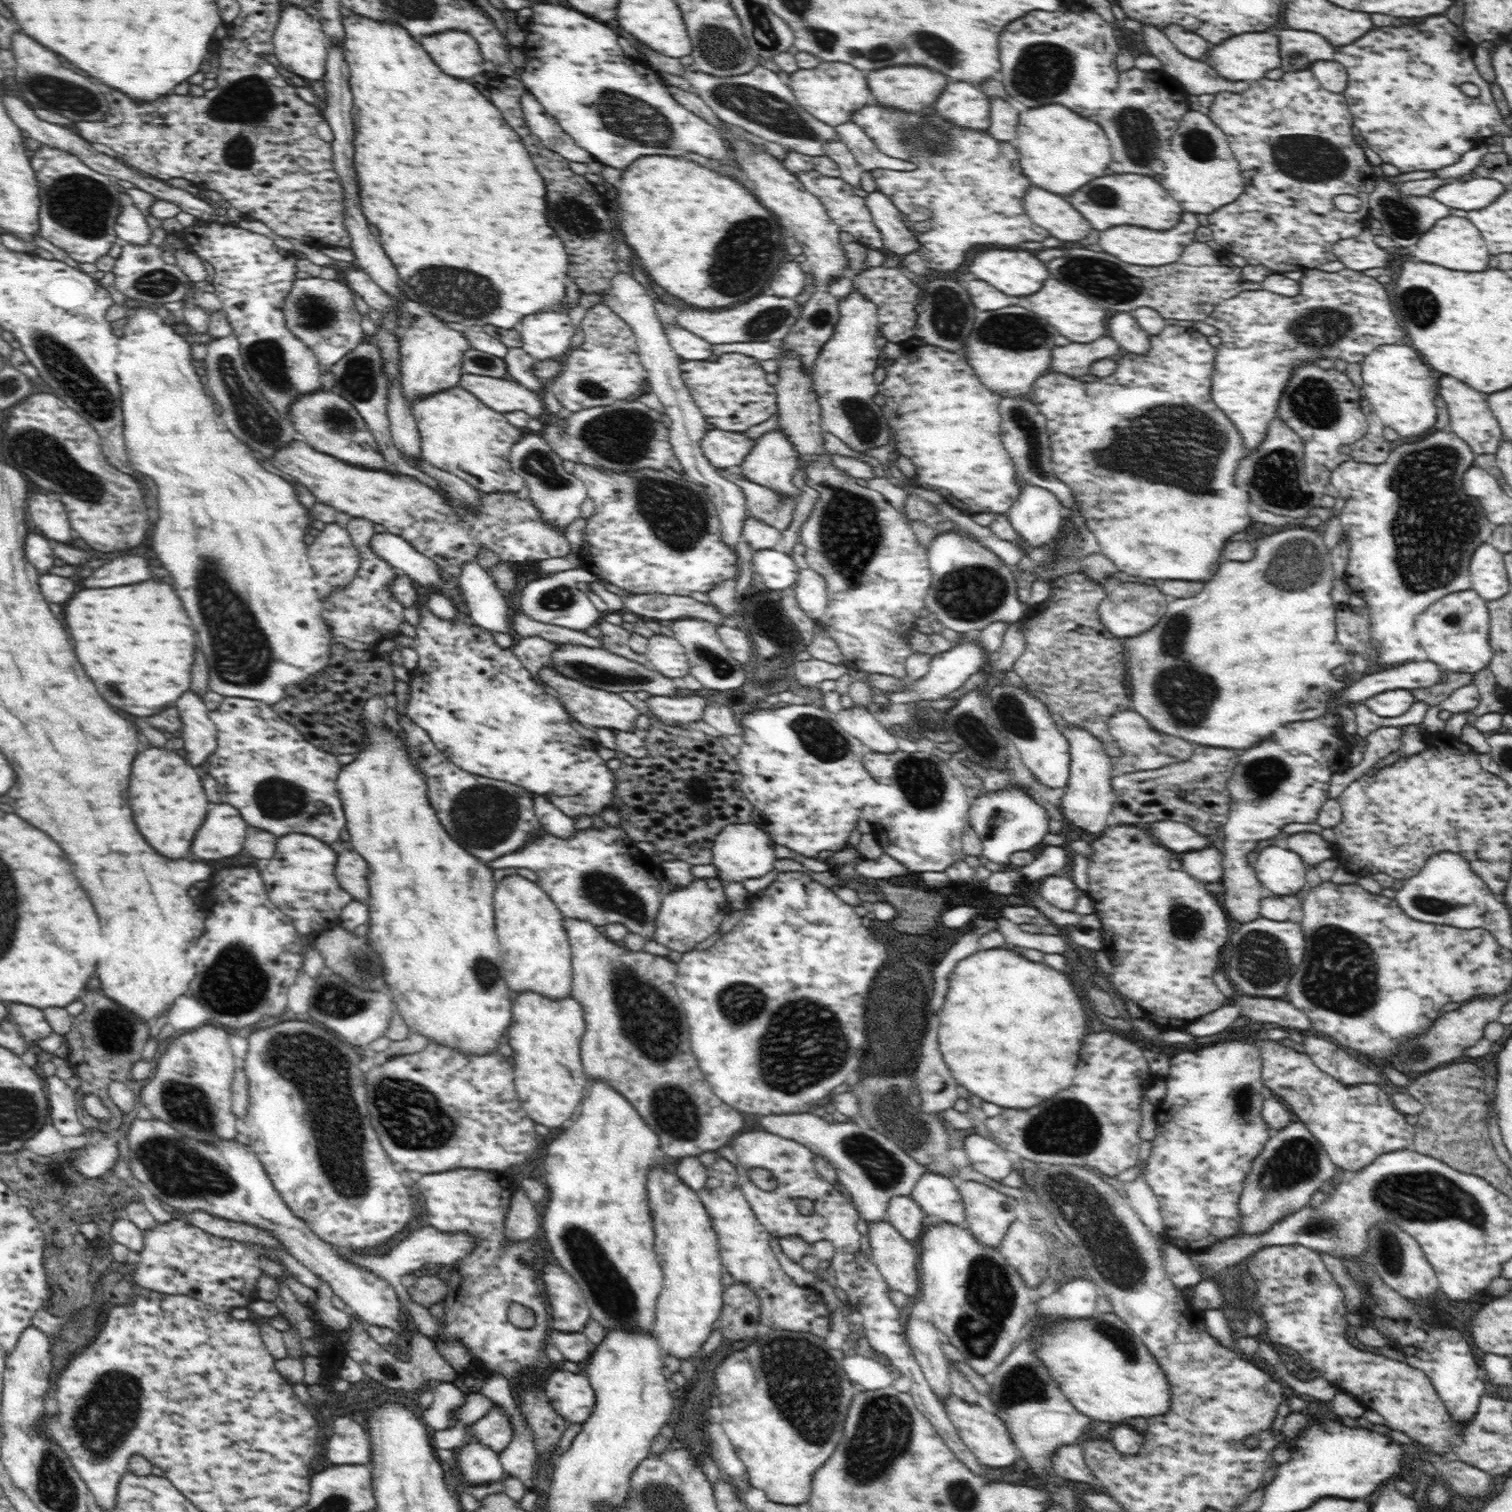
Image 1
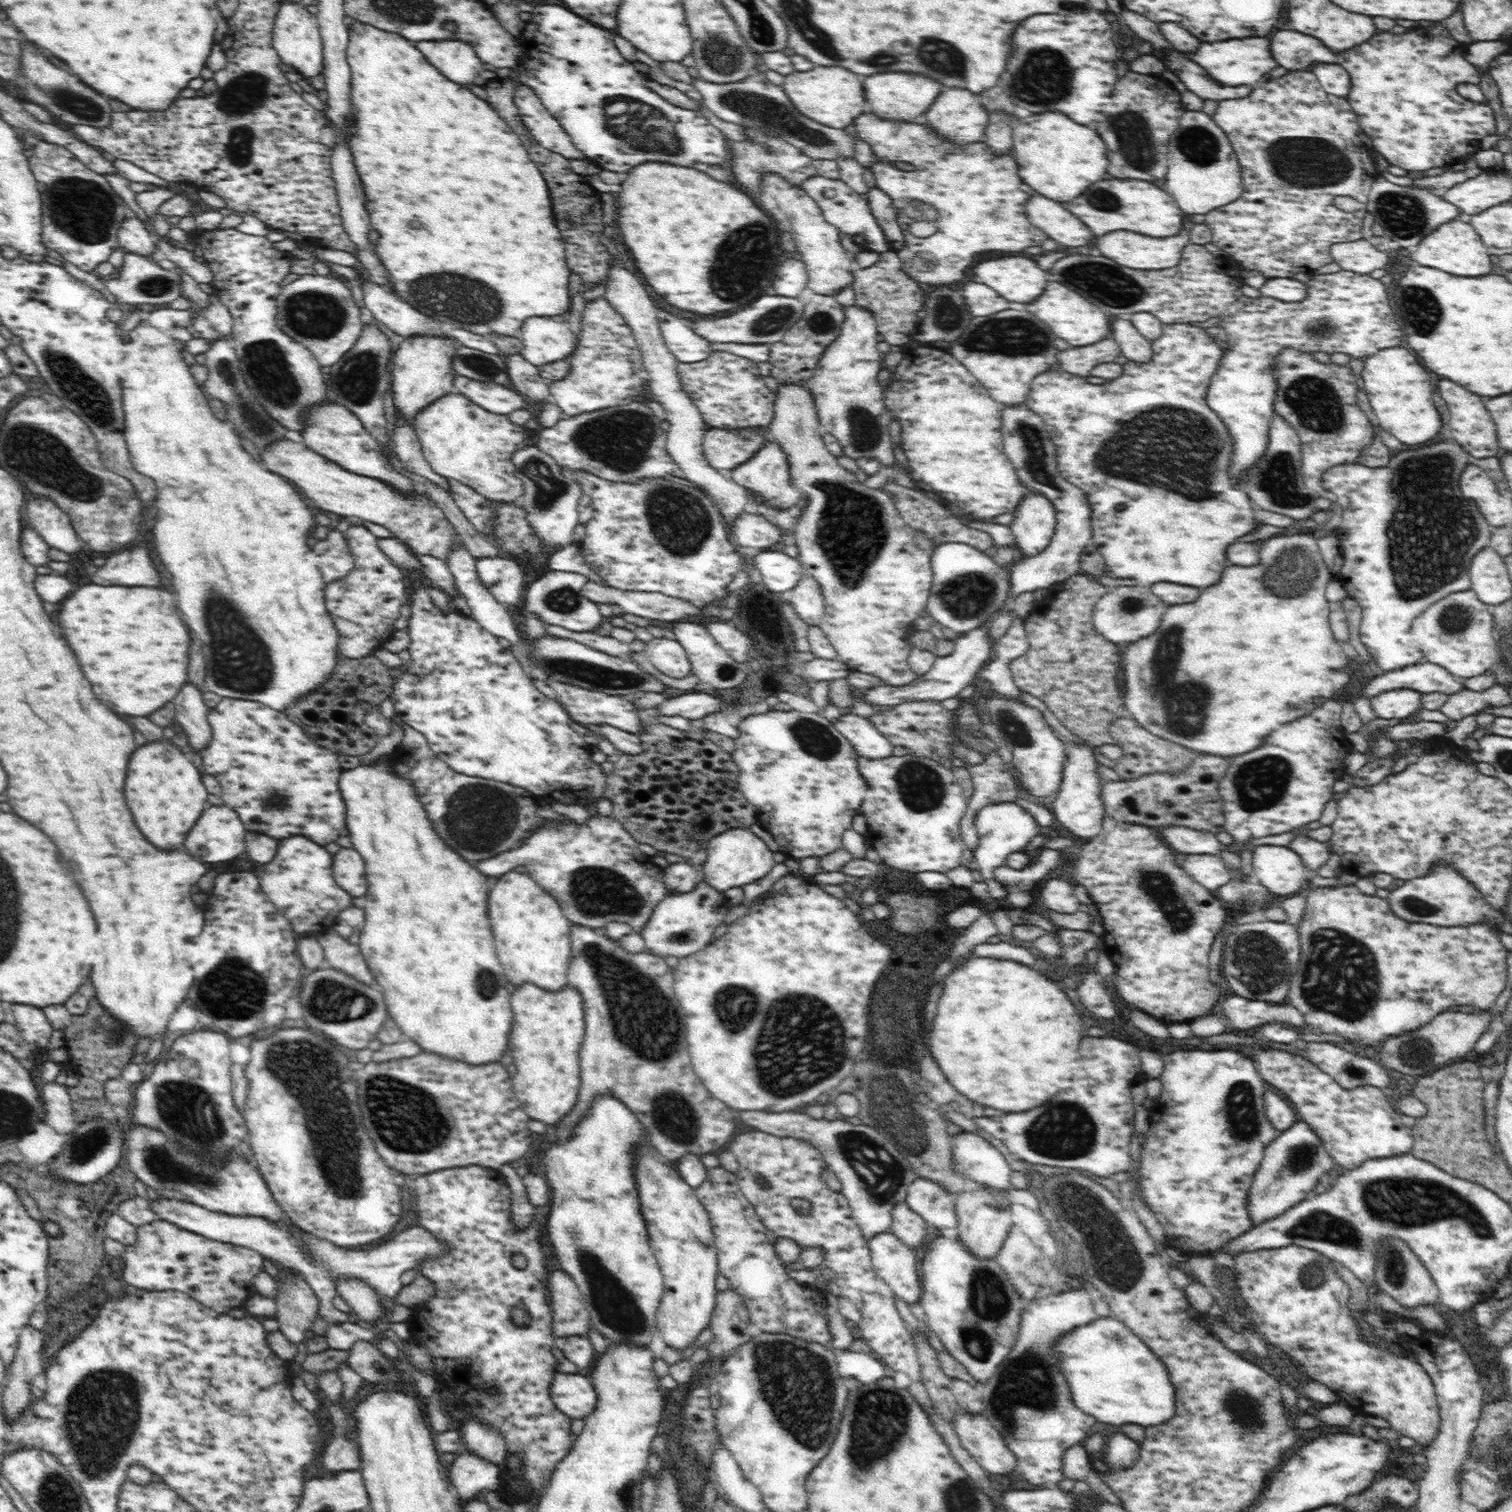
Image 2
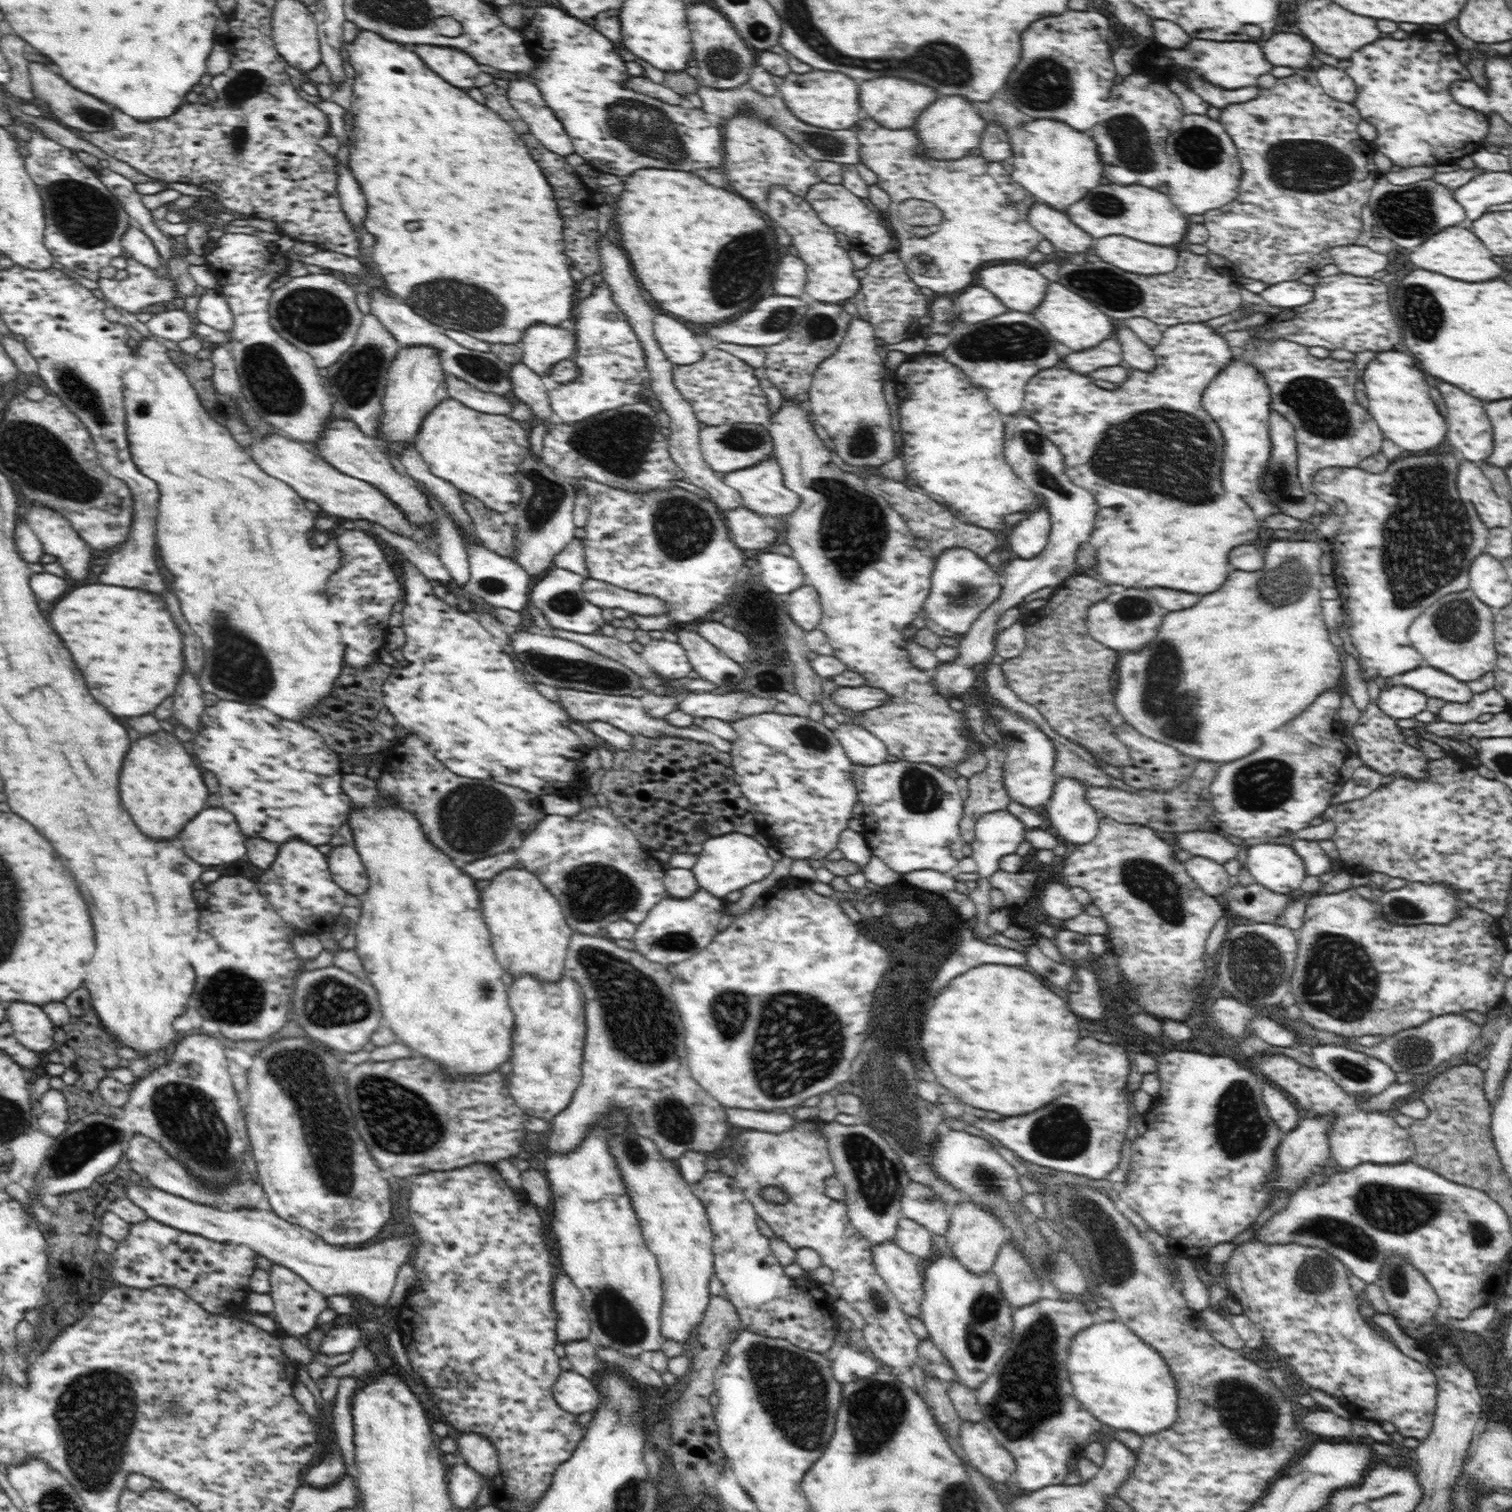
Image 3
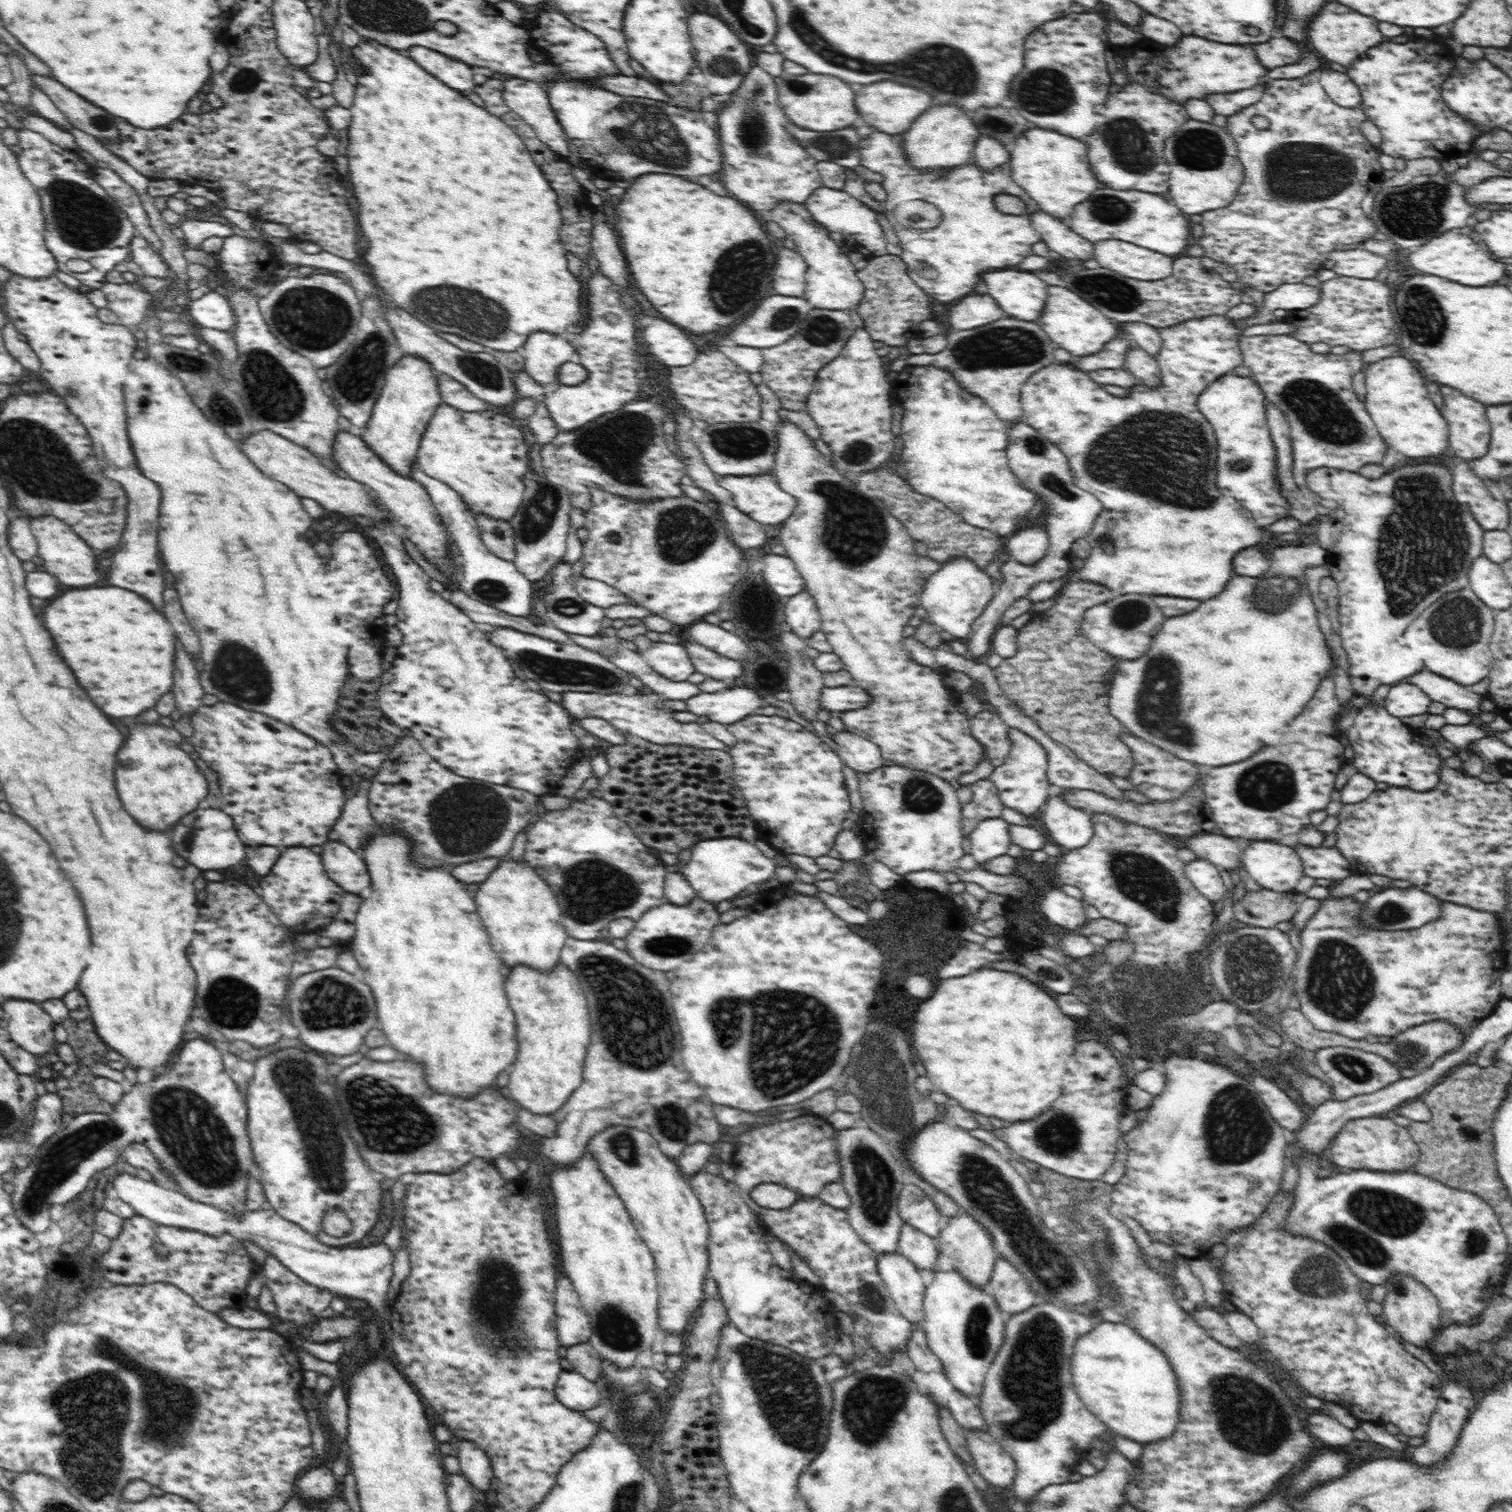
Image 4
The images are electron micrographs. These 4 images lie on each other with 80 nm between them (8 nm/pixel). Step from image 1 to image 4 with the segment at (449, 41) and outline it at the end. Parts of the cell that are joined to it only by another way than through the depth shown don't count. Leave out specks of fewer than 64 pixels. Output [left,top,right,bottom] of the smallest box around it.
[402,47,476,92]

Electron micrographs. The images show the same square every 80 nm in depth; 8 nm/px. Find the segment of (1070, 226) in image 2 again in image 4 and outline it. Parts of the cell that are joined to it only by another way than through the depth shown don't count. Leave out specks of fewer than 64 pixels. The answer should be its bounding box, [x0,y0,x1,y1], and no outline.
[1031,210,1094,263]

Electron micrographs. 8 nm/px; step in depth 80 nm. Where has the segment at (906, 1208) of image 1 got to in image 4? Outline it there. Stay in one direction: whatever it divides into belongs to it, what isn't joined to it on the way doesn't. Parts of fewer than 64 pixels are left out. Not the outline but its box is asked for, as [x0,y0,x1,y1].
[897,1223,939,1270]

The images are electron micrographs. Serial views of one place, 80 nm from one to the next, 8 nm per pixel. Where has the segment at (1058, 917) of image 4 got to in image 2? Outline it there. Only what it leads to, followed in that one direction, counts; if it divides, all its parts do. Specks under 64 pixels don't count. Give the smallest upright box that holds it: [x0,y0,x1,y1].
[1040,880,1081,915]

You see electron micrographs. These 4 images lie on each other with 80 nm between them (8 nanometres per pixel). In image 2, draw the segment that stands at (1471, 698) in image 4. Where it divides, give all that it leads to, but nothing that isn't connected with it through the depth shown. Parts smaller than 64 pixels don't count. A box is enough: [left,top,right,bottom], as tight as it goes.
[1362,661,1464,699]

